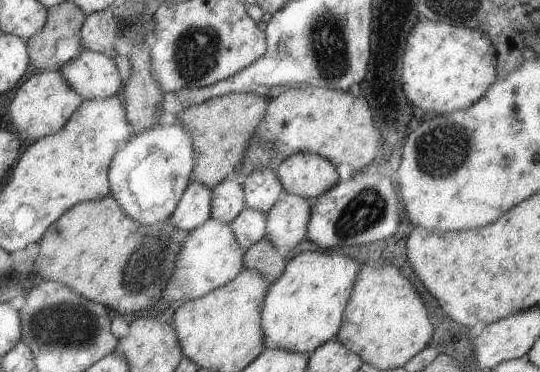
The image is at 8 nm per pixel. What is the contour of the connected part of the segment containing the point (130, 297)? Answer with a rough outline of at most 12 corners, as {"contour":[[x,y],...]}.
{"contour":[[108,194],[66,210],[34,260],[130,320],[158,302],[190,232]]}

